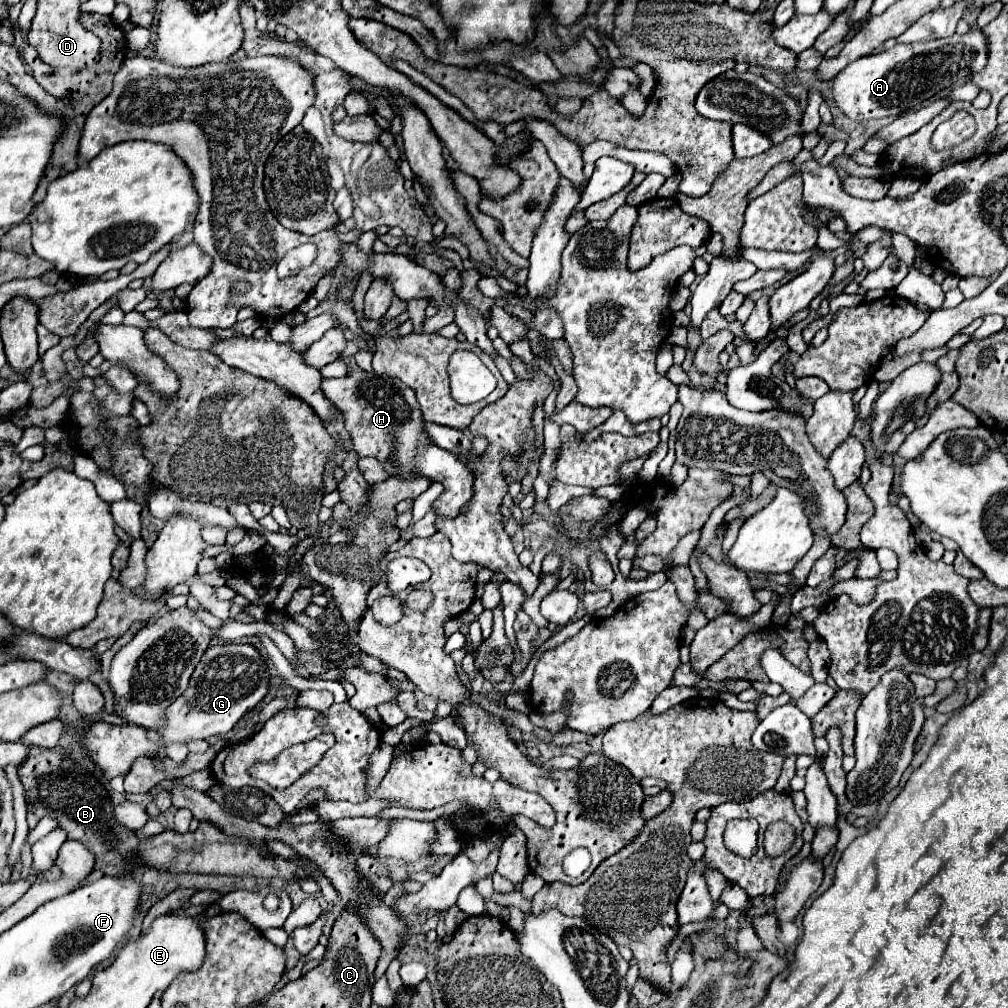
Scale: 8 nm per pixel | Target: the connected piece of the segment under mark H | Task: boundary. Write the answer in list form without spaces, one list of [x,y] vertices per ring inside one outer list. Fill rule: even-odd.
[[[357,369],[341,379],[321,379],[325,397],[343,411],[345,427],[359,455],[377,457],[391,475],[417,473],[413,455],[417,445],[431,443],[423,433],[423,417],[415,393],[395,377],[379,377],[373,371]]]

